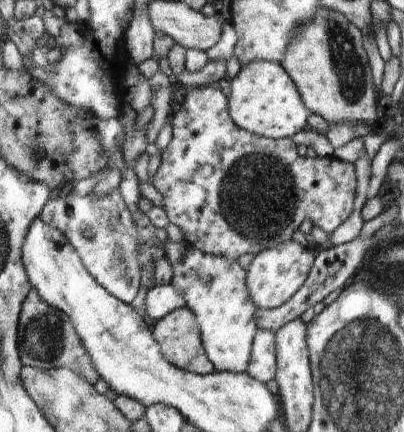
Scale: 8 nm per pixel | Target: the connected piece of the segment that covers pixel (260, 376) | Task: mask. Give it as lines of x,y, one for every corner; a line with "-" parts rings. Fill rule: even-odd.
258,328
250,351
247,375
262,384
271,381
276,374
276,332

